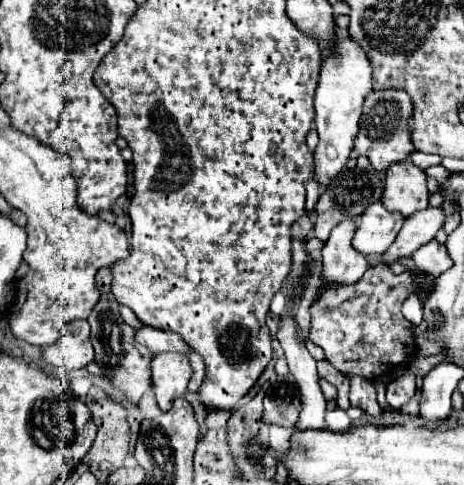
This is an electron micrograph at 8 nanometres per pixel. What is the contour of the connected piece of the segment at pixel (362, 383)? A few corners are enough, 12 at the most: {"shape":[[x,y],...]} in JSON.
{"shape":[[349,376],[351,406],[371,416],[383,416],[373,382]]}

